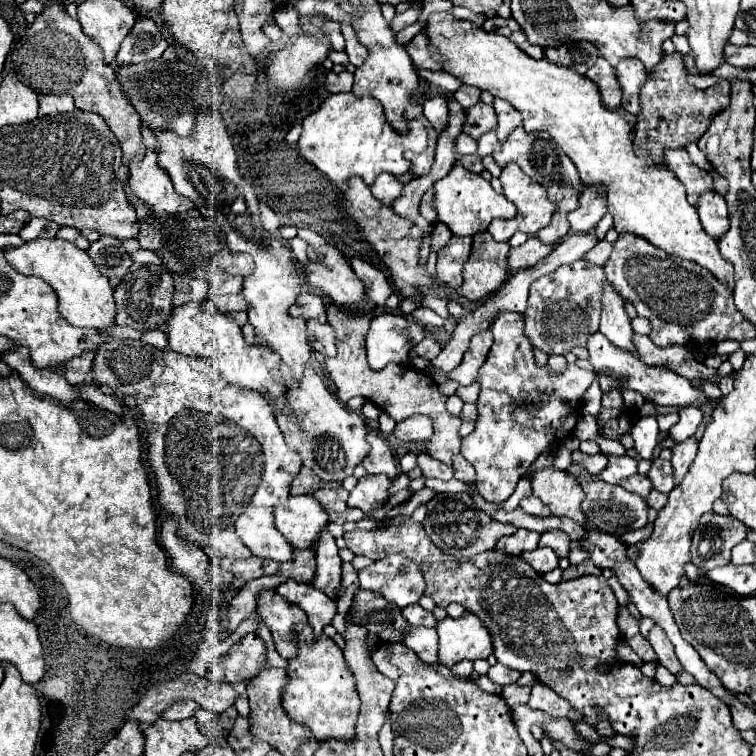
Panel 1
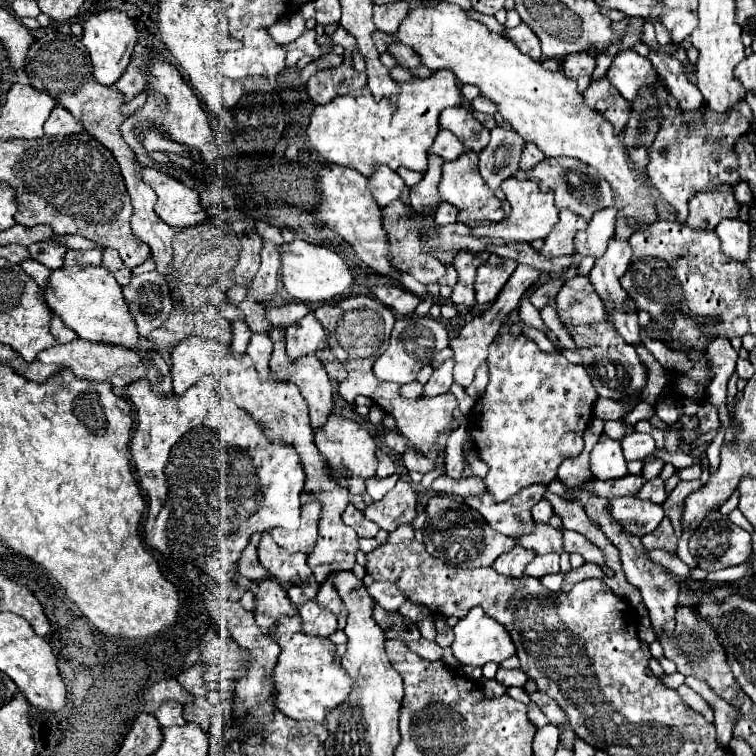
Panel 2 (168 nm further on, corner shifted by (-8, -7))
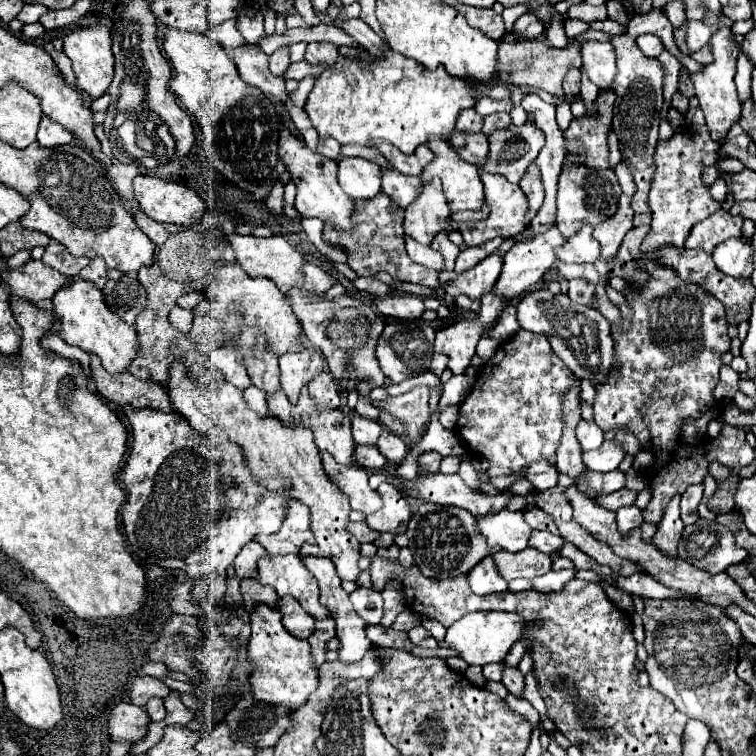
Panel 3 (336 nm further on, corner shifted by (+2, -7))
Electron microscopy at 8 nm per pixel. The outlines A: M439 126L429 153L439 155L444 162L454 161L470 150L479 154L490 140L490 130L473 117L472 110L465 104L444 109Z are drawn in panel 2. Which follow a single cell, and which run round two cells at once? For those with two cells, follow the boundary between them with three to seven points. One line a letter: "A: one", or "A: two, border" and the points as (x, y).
A: two, border (440, 129), (448, 129), (470, 149)

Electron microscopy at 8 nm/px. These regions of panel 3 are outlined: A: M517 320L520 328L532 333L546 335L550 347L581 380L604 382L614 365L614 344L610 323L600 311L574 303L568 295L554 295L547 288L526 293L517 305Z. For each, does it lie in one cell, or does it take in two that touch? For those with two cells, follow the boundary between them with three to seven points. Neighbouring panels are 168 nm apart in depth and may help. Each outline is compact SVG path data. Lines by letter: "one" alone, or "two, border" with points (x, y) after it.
A: one

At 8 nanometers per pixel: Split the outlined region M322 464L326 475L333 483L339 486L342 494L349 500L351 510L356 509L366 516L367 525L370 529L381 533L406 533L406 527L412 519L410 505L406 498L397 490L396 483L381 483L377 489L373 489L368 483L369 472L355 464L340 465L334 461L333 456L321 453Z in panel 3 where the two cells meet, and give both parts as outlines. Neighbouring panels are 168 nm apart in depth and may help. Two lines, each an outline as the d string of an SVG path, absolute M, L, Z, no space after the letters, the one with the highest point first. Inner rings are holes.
M321 453L322 464L326 475L339 486L342 494L349 500L351 510L356 509L365 516L372 515L382 507L382 499L368 483L369 472L355 464L340 465L333 456Z
M381 483L376 491L382 499L382 507L366 516L367 525L381 533L406 533L406 527L412 519L412 511L406 498L397 490L396 483Z

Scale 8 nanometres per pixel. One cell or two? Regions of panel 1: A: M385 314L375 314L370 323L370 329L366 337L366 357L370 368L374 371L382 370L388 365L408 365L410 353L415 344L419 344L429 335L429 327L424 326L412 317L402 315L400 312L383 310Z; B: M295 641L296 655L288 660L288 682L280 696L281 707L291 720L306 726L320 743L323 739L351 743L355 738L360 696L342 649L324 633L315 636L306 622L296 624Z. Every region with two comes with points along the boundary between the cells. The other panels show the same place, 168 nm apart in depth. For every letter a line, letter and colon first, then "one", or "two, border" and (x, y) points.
A: one
B: one

